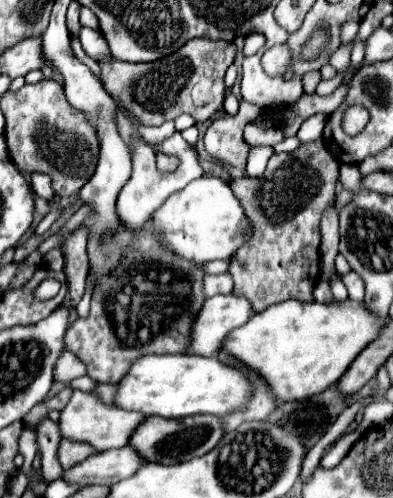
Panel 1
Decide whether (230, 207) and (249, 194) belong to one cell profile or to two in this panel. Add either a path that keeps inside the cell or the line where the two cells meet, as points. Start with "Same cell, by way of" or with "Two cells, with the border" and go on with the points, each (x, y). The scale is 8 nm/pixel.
Two cells, with the border (228, 178), (234, 194), (236, 194), (237, 199), (240, 199), (245, 215), (248, 216), (253, 226), (253, 238), (247, 244), (244, 244), (230, 259)

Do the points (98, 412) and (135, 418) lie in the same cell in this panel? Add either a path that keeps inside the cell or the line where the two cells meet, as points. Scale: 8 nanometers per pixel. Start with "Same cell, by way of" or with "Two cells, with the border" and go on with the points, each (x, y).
Same cell, by way of (116, 421)

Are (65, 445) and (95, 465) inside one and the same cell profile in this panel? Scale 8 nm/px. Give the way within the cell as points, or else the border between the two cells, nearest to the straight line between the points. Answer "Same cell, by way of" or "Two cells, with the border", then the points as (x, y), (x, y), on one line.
Two cells, with the border (63, 469), (73, 468), (73, 465), (80, 464), (81, 461), (93, 456), (93, 453), (97, 453), (97, 451)

